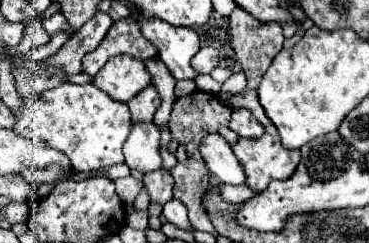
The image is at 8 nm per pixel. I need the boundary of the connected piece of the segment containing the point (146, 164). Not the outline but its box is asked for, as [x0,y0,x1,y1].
[123,122,161,172]

